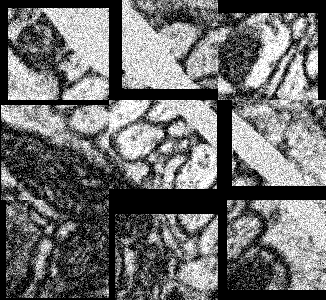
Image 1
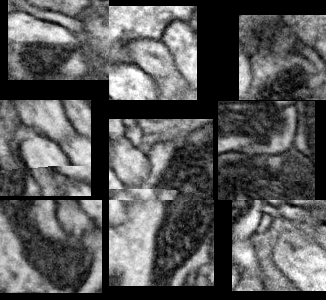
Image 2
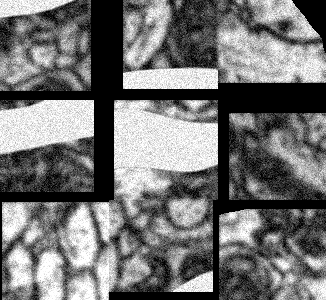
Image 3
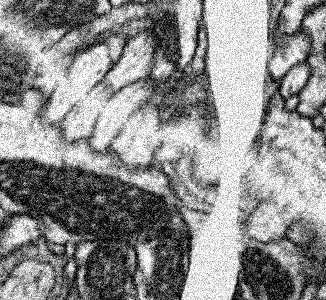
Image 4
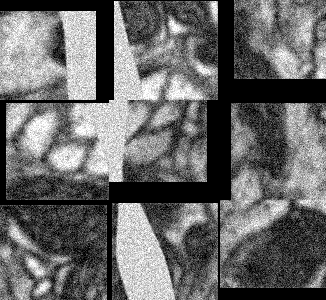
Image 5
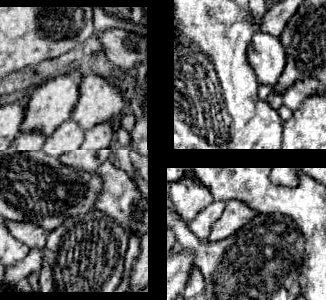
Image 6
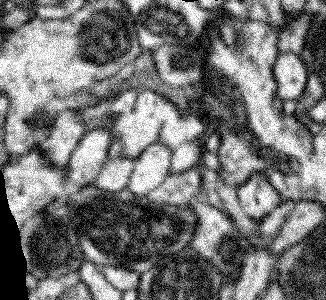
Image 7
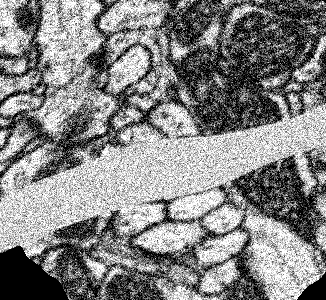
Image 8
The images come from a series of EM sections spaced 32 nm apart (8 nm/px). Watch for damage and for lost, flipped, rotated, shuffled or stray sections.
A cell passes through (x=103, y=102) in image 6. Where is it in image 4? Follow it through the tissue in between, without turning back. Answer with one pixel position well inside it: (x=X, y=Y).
(x=136, y=62)

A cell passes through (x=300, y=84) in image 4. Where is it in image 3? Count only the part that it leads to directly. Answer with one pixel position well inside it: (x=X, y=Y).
(x=316, y=117)

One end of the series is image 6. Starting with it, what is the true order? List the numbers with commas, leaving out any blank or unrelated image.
6, 7, 5, 3, 8, 1, 2, 4

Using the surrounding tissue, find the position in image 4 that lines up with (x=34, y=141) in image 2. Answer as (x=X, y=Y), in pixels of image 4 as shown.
(x=105, y=58)

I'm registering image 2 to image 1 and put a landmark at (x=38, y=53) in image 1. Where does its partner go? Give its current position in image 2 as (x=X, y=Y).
(x=74, y=266)

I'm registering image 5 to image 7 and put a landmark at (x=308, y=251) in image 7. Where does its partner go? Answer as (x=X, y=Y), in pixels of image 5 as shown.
(x=270, y=240)

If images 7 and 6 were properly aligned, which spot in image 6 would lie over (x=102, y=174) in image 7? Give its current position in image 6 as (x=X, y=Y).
(x=16, y=145)

